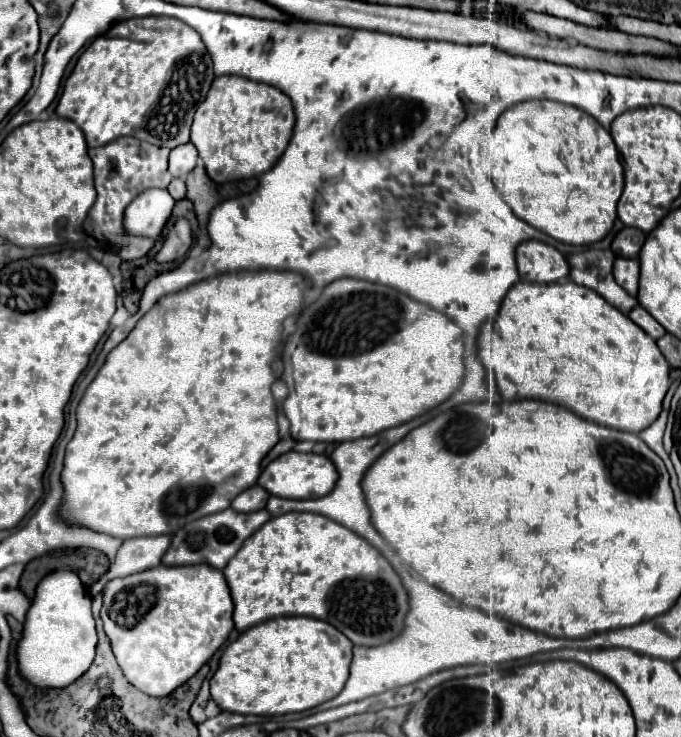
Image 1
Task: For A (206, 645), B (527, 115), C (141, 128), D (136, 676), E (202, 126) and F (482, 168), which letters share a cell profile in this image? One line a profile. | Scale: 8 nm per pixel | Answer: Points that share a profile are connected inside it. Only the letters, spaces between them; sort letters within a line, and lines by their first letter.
A D
B F
C
E

